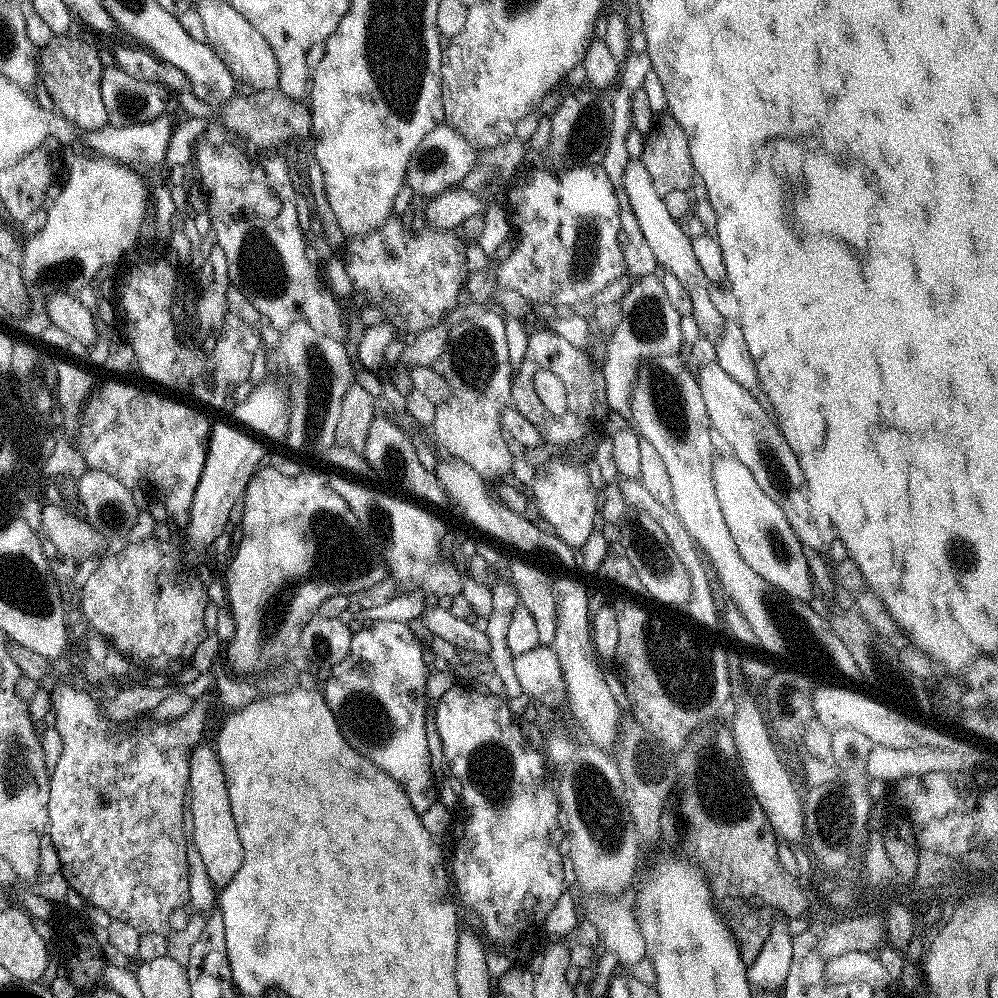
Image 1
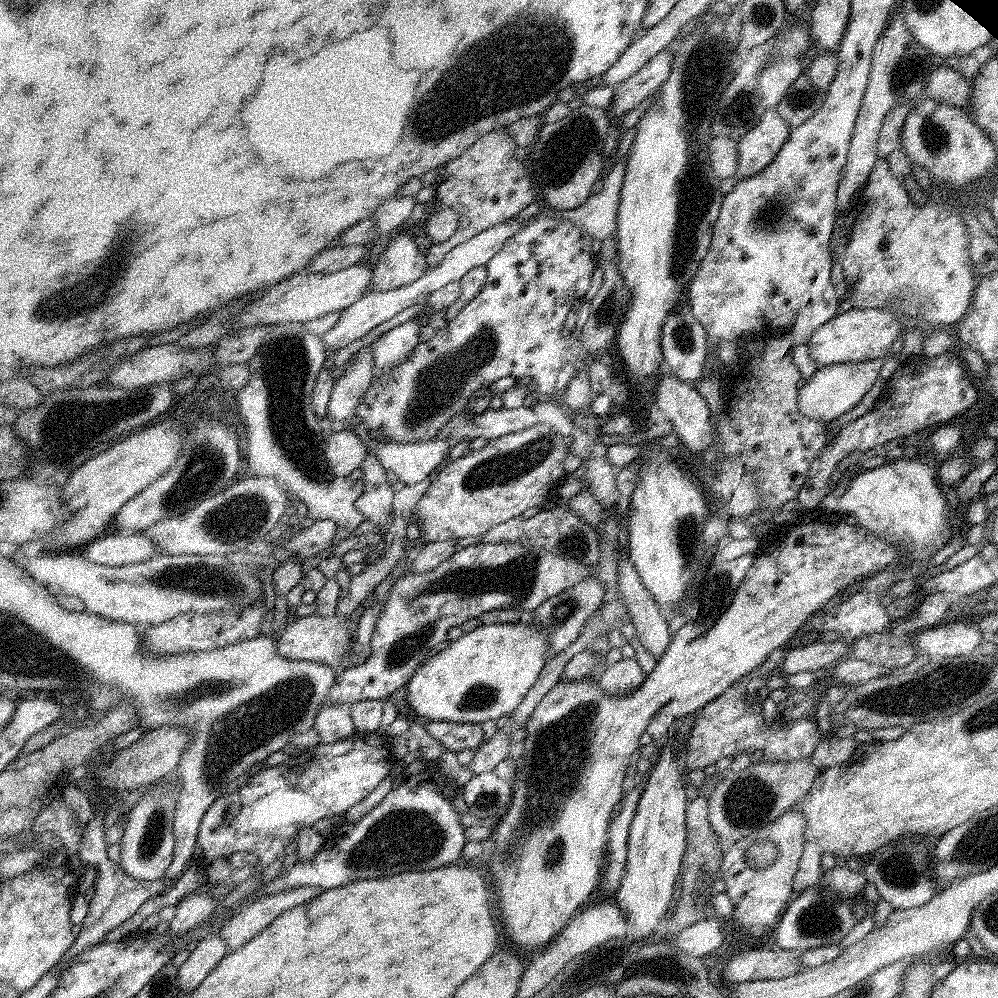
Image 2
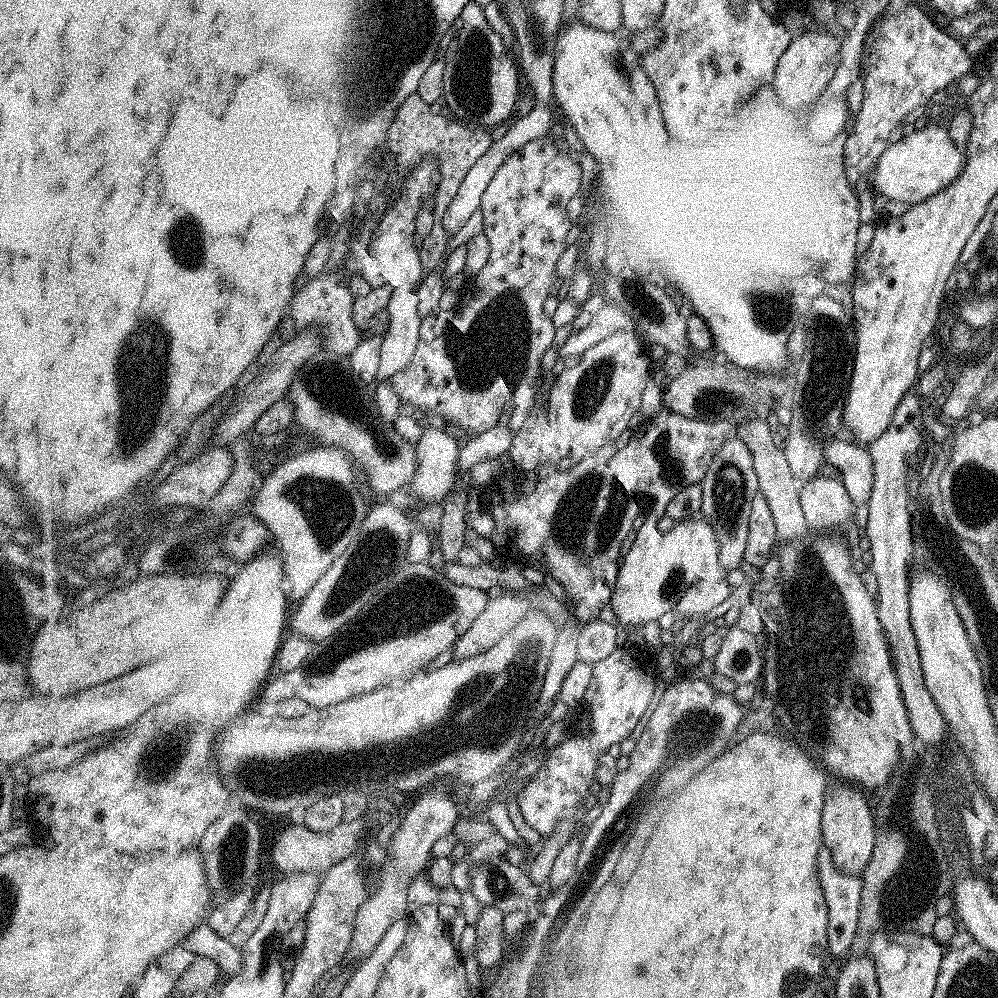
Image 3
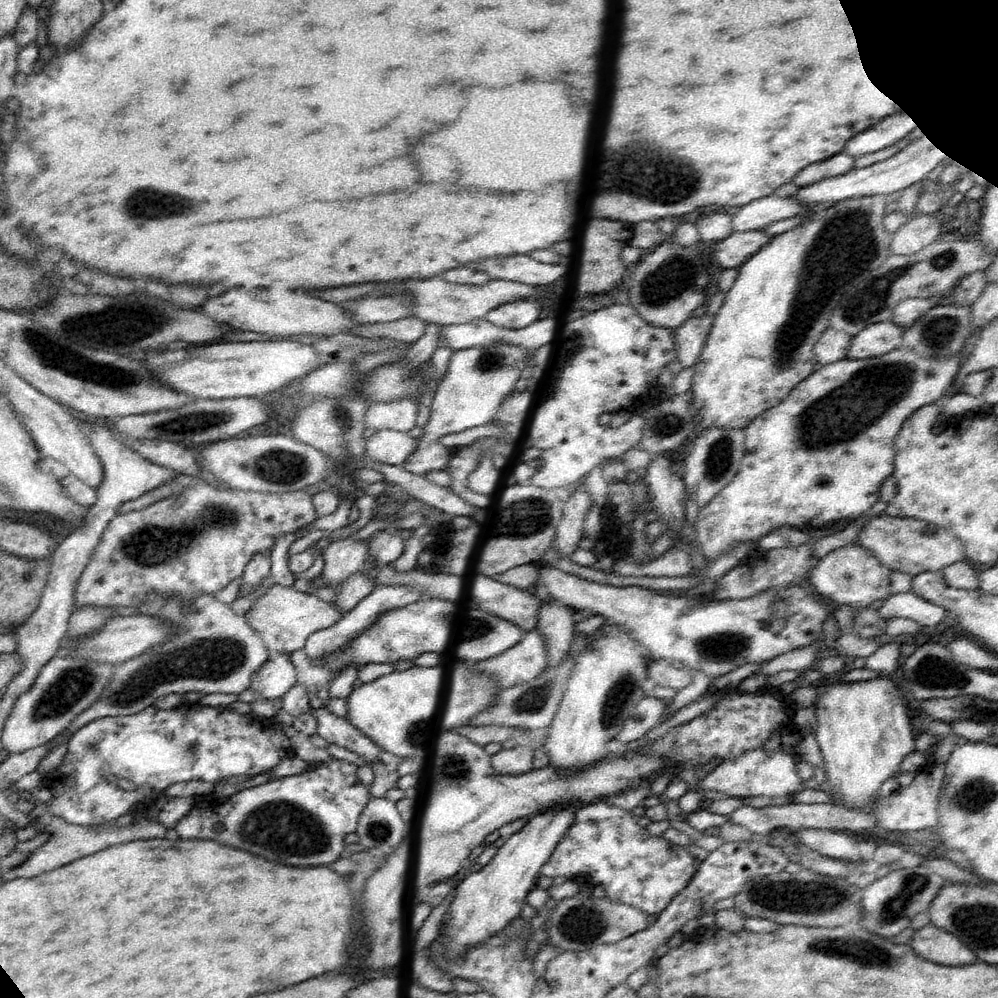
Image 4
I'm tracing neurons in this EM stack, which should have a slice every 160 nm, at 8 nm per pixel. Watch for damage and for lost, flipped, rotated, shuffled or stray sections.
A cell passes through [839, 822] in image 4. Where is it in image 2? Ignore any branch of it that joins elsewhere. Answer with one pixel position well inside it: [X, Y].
[804, 657]

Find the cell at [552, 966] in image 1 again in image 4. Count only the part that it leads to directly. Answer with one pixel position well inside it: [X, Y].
[17, 765]

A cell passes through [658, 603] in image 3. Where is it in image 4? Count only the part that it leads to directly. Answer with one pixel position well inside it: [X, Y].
[420, 713]

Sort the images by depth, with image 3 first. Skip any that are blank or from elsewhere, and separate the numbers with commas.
3, 2, 4, 1

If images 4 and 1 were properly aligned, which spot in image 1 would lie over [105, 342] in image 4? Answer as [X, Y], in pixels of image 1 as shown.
[862, 653]

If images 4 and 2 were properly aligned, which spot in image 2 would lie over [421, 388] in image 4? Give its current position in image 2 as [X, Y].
[355, 374]

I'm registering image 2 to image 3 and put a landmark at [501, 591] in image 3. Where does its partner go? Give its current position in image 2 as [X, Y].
[312, 617]

